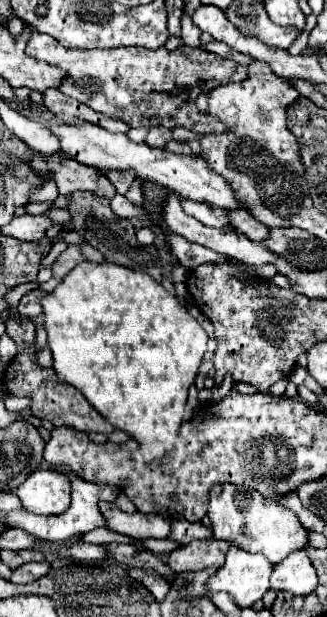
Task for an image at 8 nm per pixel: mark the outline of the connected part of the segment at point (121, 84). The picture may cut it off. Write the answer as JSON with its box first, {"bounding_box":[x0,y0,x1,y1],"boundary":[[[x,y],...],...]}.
{"bounding_box":[25,25,247,135],"boundary":[[[25,25],[25,29],[31,29],[27,55],[47,61],[67,73],[67,81],[59,85],[63,95],[69,95],[107,117],[119,117],[121,121],[127,121],[129,127],[141,127],[143,123],[145,127],[187,127],[197,135],[223,133],[225,125],[207,113],[201,115],[195,107],[195,99],[199,93],[207,91],[207,81],[243,81],[247,77],[247,67],[187,45],[175,51],[167,51],[165,47],[155,51],[139,47],[77,51],[59,45],[53,37],[39,33],[33,25]]]}

